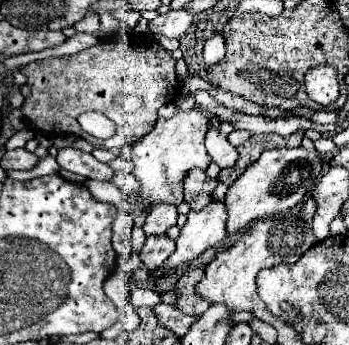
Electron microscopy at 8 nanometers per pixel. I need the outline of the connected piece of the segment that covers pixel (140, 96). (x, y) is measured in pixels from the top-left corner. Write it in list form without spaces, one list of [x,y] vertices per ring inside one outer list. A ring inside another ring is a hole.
[[[122,34],[118,38],[112,38],[98,46],[86,48],[72,56],[48,58],[48,60],[38,60],[38,62],[26,64],[24,72],[28,76],[32,94],[24,100],[22,112],[24,112],[26,120],[30,122],[30,126],[44,134],[74,134],[78,138],[84,138],[92,146],[106,148],[114,154],[120,154],[120,150],[124,146],[132,146],[134,140],[140,140],[142,136],[146,136],[146,132],[150,132],[150,128],[156,122],[156,110],[160,106],[164,106],[166,102],[172,102],[176,98],[176,88],[178,88],[178,76],[174,70],[176,60],[156,40],[146,40],[146,38],[150,38],[150,36]],[[86,110],[104,112],[116,124],[116,134],[108,140],[98,140],[98,138],[86,134],[76,120]]]

